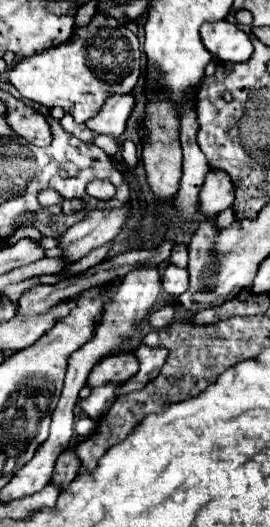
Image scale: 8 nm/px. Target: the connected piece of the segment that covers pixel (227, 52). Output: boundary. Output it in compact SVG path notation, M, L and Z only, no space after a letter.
M220 20L218 24L204 24L200 34L206 50L222 62L246 62L254 52L250 36L226 20Z

